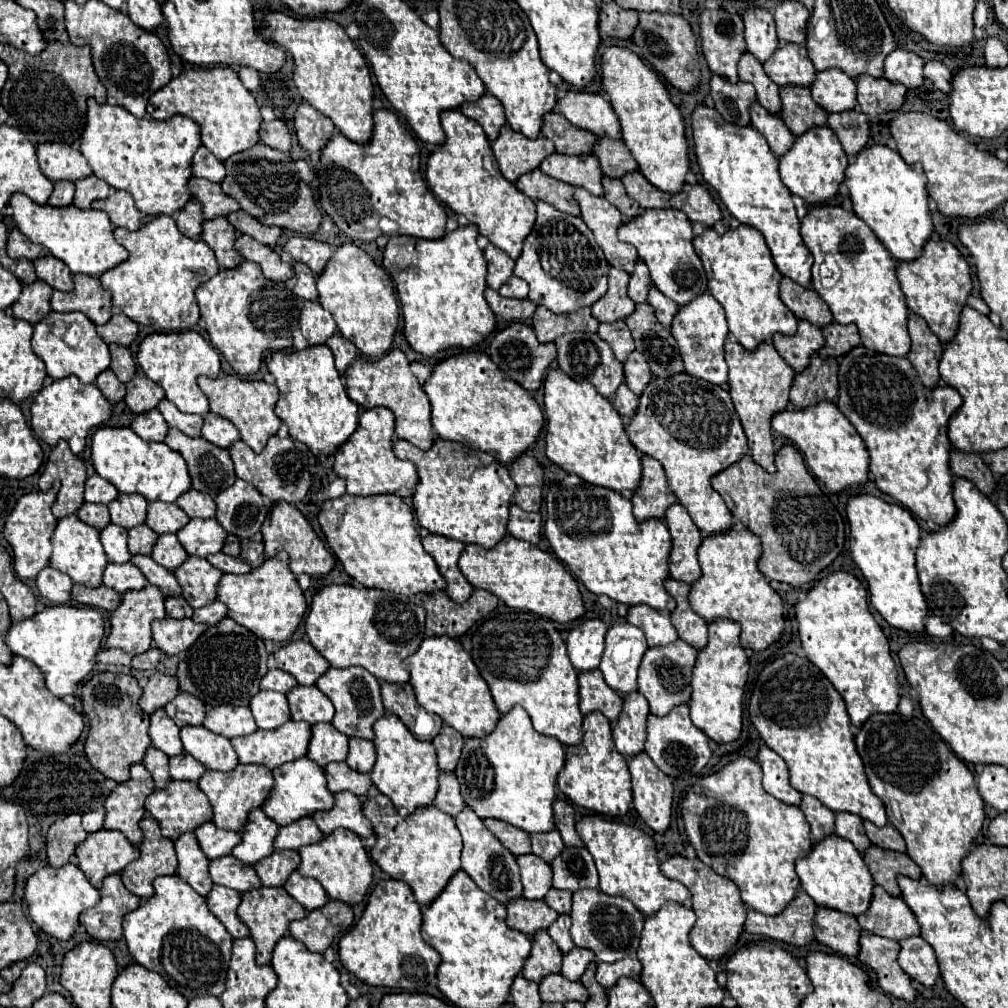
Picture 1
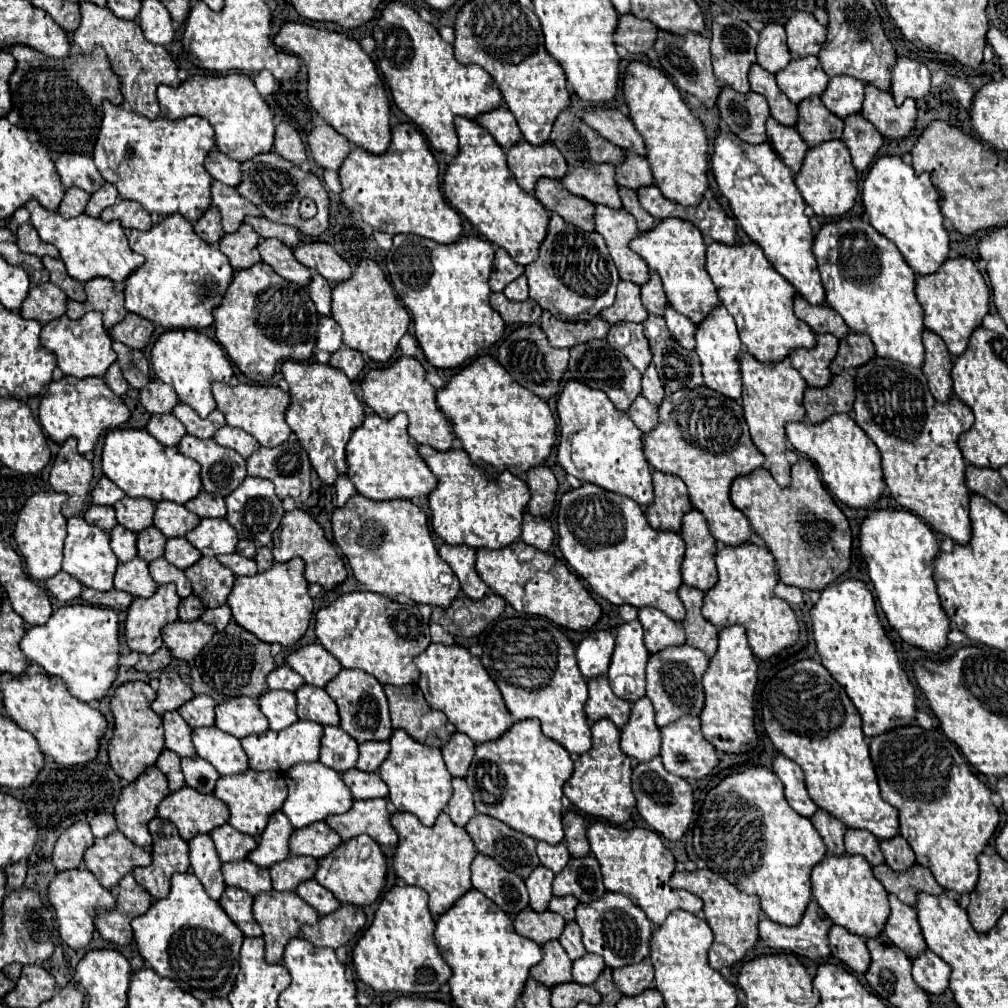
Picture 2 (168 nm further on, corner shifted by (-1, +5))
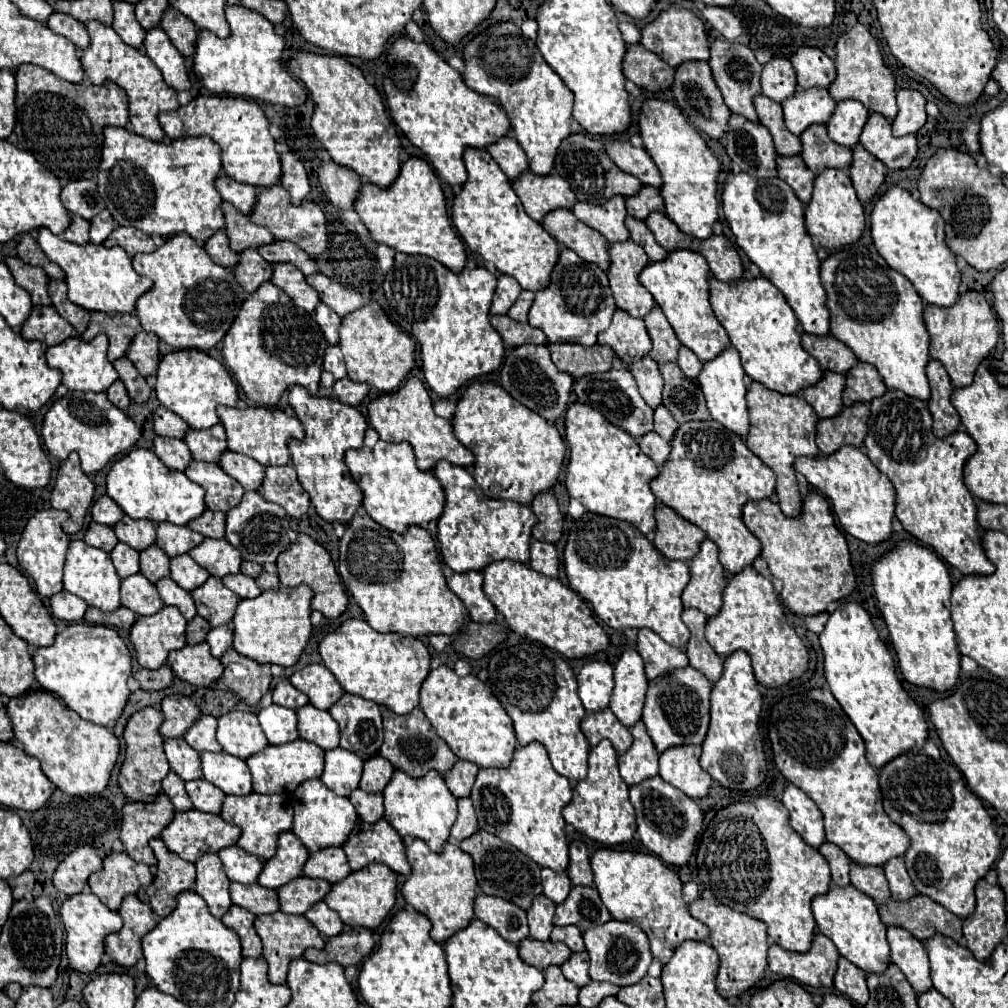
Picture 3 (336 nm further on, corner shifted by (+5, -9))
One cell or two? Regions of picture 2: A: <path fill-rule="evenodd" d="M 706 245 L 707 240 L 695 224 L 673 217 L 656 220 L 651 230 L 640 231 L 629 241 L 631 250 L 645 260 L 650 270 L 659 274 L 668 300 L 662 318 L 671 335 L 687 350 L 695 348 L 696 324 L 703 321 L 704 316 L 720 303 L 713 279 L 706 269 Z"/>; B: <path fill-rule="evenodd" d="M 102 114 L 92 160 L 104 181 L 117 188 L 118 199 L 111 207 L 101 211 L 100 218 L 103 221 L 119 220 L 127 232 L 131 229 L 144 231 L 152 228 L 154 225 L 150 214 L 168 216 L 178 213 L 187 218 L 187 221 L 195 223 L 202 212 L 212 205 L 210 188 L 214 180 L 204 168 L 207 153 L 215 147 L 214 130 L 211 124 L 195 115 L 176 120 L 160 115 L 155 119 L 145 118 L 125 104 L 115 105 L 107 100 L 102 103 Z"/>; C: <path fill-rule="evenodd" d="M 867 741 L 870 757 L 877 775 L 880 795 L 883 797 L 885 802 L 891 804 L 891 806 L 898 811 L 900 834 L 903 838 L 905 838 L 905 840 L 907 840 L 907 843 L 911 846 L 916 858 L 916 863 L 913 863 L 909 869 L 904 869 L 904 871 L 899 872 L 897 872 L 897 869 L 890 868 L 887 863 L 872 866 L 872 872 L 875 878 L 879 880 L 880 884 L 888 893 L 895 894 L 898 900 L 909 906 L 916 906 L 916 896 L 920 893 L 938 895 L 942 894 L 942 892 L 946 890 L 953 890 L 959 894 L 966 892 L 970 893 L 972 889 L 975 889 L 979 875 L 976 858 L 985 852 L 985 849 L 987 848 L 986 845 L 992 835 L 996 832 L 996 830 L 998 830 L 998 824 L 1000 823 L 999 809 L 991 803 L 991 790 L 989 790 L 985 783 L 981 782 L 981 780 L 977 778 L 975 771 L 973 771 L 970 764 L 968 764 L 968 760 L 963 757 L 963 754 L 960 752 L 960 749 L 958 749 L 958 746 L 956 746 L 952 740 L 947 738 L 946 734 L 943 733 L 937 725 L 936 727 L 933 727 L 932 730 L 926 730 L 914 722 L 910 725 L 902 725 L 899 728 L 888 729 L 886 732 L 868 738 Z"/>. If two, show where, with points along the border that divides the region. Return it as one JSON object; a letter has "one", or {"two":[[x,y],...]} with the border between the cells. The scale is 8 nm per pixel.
{"A":{"two":[[668,305],[672,305],[695,325]]},"B":{"two":[[118,197],[131,199],[150,213]]},"C":{"two":[[916,863],[923,864],[944,890]]}}

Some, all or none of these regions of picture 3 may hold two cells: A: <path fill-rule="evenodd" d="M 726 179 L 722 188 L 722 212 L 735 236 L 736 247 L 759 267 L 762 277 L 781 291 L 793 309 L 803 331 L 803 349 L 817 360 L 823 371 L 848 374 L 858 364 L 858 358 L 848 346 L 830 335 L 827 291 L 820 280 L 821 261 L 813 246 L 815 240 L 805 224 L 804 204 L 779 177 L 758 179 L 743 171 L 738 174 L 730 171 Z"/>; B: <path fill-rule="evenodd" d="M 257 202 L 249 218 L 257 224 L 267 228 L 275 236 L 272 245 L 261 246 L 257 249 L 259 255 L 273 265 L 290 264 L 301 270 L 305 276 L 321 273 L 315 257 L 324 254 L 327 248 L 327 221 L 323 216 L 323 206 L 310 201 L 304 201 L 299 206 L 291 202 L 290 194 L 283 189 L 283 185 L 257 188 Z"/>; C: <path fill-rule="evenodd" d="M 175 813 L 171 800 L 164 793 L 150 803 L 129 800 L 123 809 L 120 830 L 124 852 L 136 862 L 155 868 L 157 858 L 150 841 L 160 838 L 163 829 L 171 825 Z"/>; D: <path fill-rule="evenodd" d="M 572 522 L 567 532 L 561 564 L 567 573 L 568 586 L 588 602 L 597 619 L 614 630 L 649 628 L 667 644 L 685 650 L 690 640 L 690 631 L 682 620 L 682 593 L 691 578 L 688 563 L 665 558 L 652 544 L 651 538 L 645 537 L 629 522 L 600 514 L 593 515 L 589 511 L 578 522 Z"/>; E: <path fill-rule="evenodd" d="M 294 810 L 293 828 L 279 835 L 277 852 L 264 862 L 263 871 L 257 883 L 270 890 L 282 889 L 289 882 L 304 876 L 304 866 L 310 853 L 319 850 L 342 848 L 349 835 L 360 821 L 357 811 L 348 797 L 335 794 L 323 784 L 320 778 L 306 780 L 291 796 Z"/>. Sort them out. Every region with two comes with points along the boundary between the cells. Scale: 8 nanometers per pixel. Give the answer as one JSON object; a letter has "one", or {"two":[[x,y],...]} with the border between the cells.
{"A":{"two":[[803,332],[811,333],[815,336],[829,335]]},"B":{"two":[[276,240],[292,241],[314,257]]},"C":"one","D":"one","E":{"two":[[291,831],[301,842],[309,853]]}}

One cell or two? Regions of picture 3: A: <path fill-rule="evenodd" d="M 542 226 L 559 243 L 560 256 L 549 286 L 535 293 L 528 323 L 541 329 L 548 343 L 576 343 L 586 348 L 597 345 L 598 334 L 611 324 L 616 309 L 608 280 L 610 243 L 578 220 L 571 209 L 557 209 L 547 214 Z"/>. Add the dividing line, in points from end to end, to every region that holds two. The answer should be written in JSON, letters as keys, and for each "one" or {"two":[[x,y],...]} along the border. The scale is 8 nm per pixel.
{"A":{"two":[[561,248],[571,249],[584,261],[598,265],[607,273]]}}

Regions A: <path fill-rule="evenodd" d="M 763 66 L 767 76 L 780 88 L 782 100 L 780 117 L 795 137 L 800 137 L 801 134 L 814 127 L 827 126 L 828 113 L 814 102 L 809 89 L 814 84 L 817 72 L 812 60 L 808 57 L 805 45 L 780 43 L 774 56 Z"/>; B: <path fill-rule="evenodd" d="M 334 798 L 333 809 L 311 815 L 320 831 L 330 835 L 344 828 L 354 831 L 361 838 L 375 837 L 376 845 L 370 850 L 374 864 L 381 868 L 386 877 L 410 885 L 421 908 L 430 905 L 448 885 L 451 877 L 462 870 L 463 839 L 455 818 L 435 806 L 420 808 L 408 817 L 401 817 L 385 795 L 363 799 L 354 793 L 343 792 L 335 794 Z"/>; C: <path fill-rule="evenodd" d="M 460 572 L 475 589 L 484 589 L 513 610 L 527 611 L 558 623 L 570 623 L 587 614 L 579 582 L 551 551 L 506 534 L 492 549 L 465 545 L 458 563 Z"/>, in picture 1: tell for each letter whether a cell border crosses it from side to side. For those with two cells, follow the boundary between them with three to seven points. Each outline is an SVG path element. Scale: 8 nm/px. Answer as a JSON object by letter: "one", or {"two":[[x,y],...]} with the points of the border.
{"A":{"two":[[780,88],[787,85],[806,86],[808,88]]},"B":{"two":[[364,799],[362,801],[362,811],[372,825],[375,836]]},"C":"one"}

